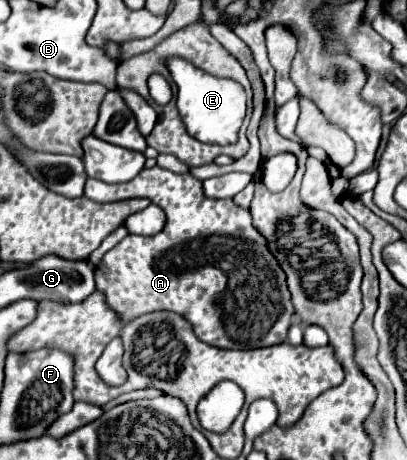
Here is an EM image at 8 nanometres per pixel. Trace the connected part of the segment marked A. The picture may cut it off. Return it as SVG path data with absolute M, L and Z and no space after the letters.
M144 168L136 178L122 184L106 184L100 180L86 180L84 196L100 203L131 198L148 198L152 204L164 208L166 224L154 236L128 236L118 246L108 250L94 268L96 288L104 292L106 302L122 316L136 318L150 310L172 310L182 314L194 328L194 334L216 348L262 348L286 340L292 324L292 302L286 286L286 276L274 256L266 250L266 240L252 228L248 210L242 210L234 200L206 198L202 182L190 174L174 174L164 168Z

